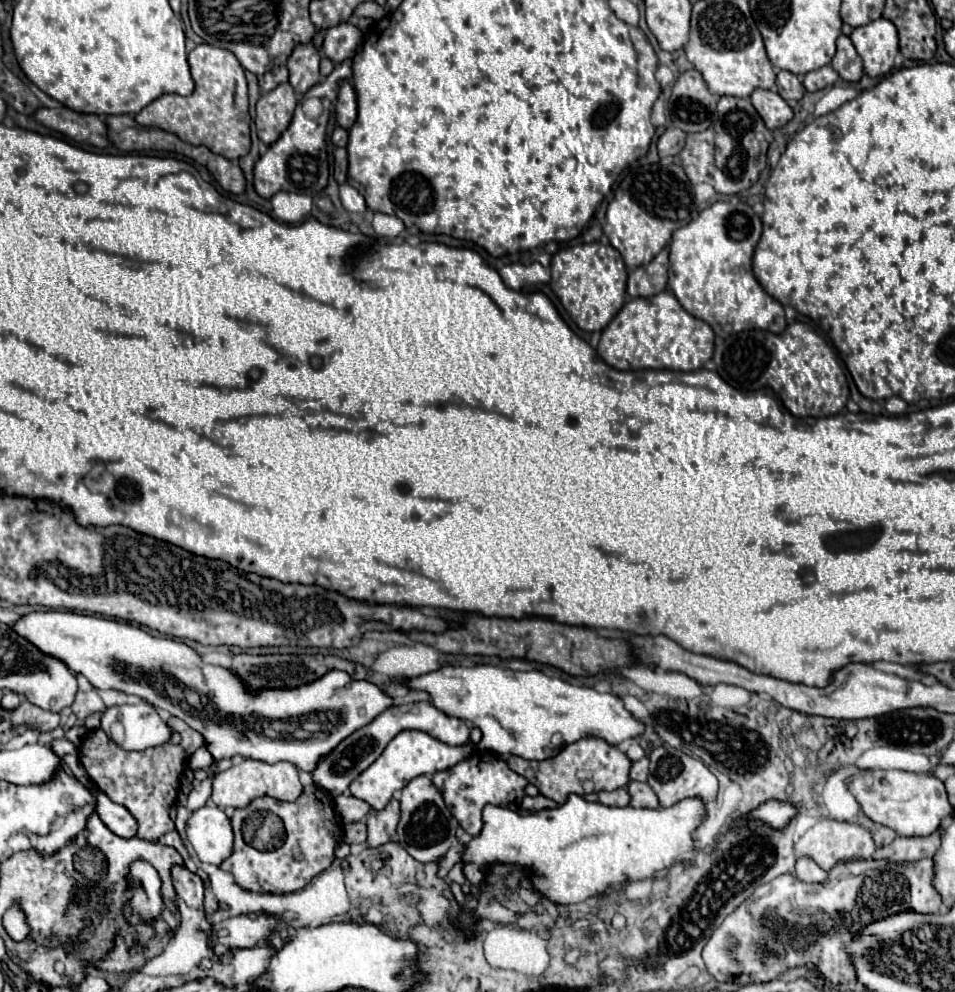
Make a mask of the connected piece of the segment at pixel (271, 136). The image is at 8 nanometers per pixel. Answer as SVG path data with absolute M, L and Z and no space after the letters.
M289 83L277 85L273 91L261 95L261 99L257 101L255 125L259 139L267 147L273 145L281 137L281 133L289 127L295 105L297 105L297 95Z

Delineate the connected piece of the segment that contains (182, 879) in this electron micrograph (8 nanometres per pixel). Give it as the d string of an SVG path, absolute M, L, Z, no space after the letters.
M175 865L171 869L171 879L177 895L189 905L189 907L201 907L203 903L203 879L189 871L185 865Z

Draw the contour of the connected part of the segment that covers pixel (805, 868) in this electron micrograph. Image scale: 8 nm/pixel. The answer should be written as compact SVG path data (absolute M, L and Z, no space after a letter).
M799 857L795 863L795 873L801 881L807 883L819 883L827 879L827 873L811 857Z

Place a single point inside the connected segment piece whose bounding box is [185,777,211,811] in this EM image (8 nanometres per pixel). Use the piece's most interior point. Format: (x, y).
(198, 797)

